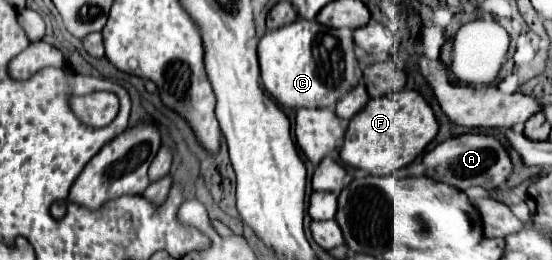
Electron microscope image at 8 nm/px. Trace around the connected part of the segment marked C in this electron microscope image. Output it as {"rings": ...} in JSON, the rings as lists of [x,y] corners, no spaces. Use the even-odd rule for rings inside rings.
{"rings":[[[298,18],[296,22],[282,26],[274,32],[268,32],[258,42],[258,60],[262,72],[262,86],[270,96],[284,108],[330,108],[340,98],[344,98],[352,86],[360,84],[362,72],[358,68],[358,60],[354,56],[354,42],[346,32],[330,28],[330,42],[320,42],[322,32],[314,32],[308,20]]]}

